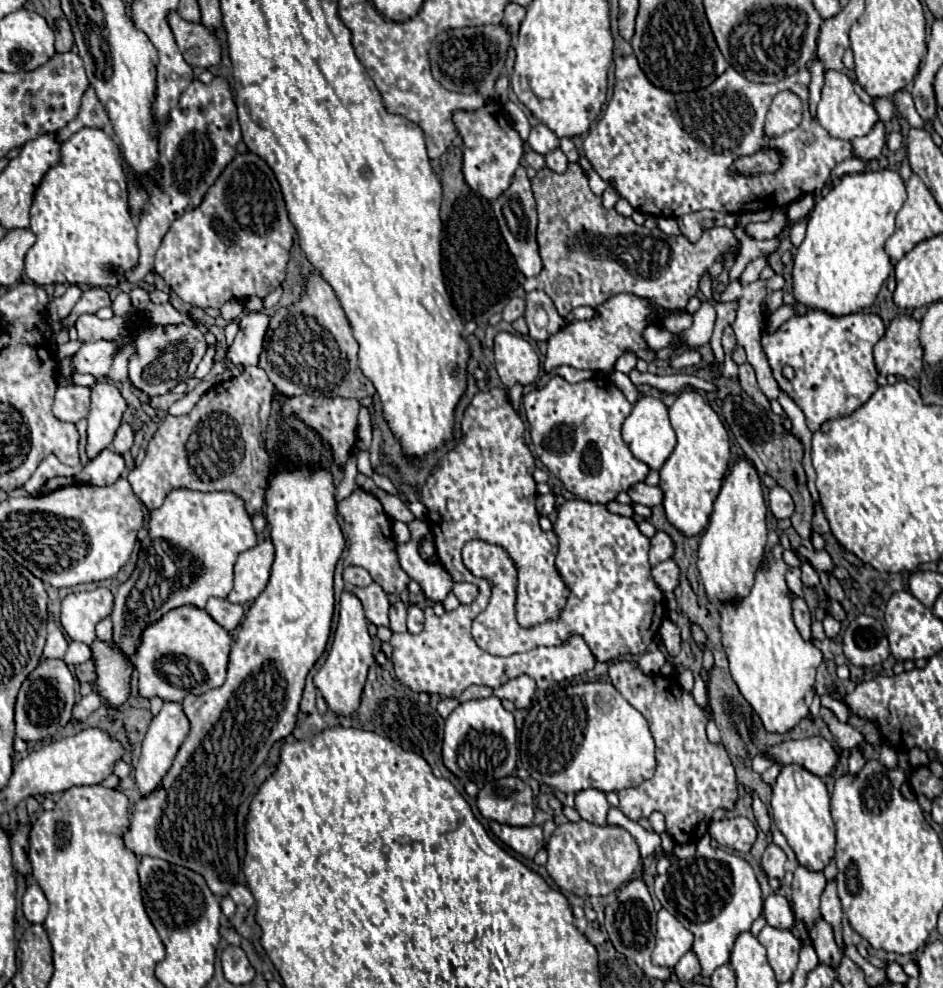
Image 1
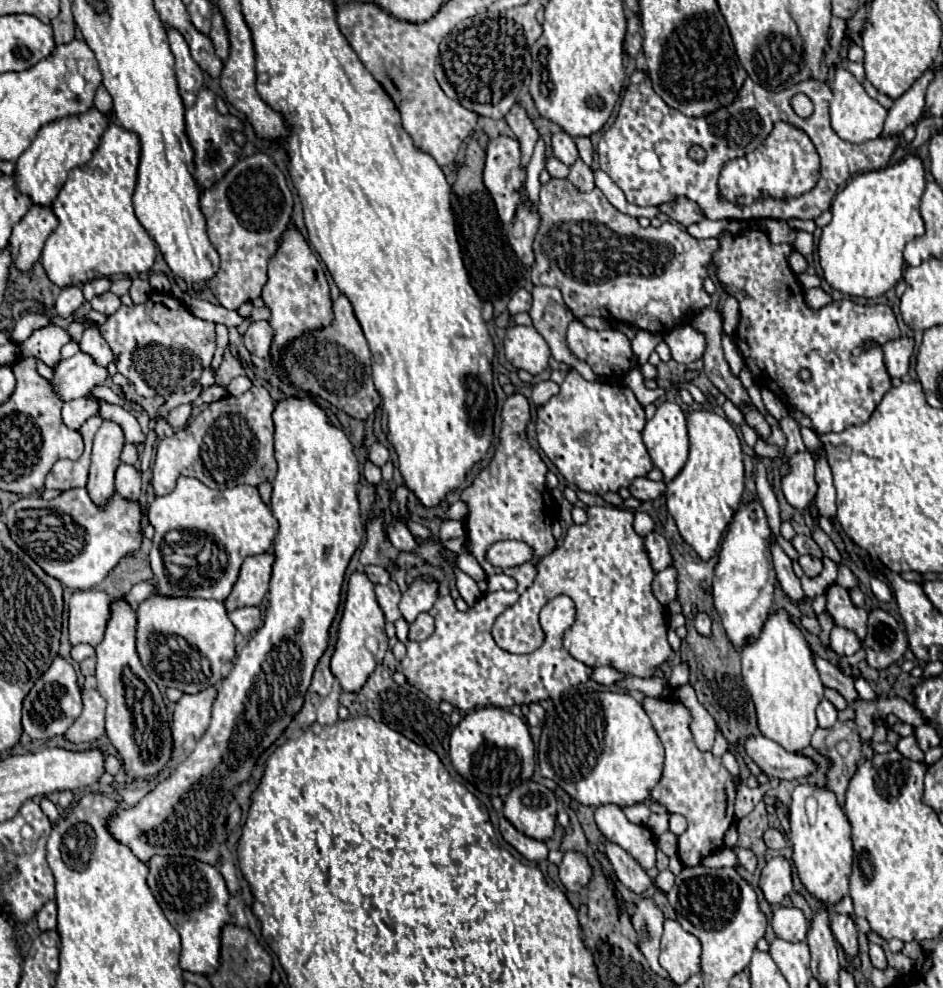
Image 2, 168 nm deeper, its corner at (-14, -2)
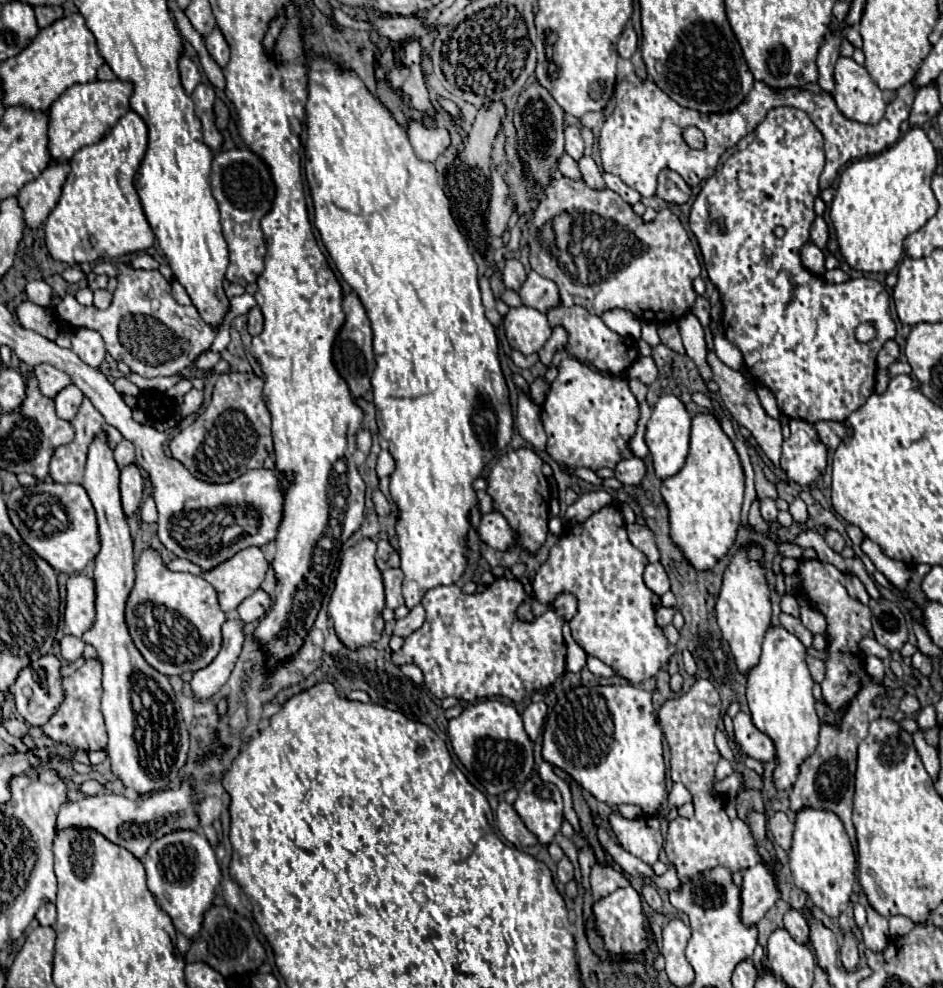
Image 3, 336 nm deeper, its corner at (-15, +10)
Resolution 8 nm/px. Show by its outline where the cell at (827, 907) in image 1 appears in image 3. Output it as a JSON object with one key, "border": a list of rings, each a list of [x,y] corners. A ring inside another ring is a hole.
{"border":[[[849,932],[843,938],[843,946],[841,946],[841,962],[845,966],[847,972],[853,972],[859,964],[859,950],[857,950],[857,940],[855,936]]]}

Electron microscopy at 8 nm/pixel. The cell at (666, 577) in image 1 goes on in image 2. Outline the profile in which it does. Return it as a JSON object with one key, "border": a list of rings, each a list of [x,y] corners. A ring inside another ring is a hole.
{"border":[[[674,566],[660,570],[652,584],[652,592],[658,598],[658,602],[668,606],[668,602],[672,602],[676,598],[676,590],[678,590],[678,572],[674,570]]]}

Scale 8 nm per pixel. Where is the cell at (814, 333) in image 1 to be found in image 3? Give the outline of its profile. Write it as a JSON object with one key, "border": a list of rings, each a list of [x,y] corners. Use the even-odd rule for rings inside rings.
{"border":[[[773,108],[767,118],[743,140],[739,140],[737,146],[733,146],[731,150],[727,150],[721,160],[719,166],[715,168],[715,174],[703,184],[699,196],[693,202],[691,208],[691,218],[689,218],[689,228],[695,234],[701,254],[703,254],[703,262],[709,274],[709,280],[717,286],[719,296],[721,296],[721,304],[723,304],[723,330],[725,336],[731,344],[735,344],[741,354],[743,354],[743,362],[747,366],[747,370],[751,372],[751,376],[755,378],[755,382],[759,382],[761,386],[769,388],[777,400],[779,410],[787,416],[787,418],[799,418],[805,422],[821,422],[821,420],[839,420],[843,422],[851,412],[855,412],[859,406],[863,406],[863,402],[873,394],[873,386],[875,386],[875,358],[879,354],[879,350],[883,348],[883,344],[891,338],[895,338],[895,322],[891,318],[889,312],[889,294],[885,292],[885,288],[871,278],[853,278],[847,280],[843,284],[829,284],[823,276],[819,274],[811,274],[803,262],[801,262],[801,248],[805,244],[809,244],[809,230],[811,224],[815,220],[815,210],[813,210],[813,202],[819,196],[819,174],[823,172],[825,166],[825,152],[823,152],[823,136],[821,132],[815,128],[815,124],[811,122],[811,118],[797,108]],[[861,322],[869,322],[875,326],[877,336],[871,342],[859,342],[855,338],[855,328]]]}

